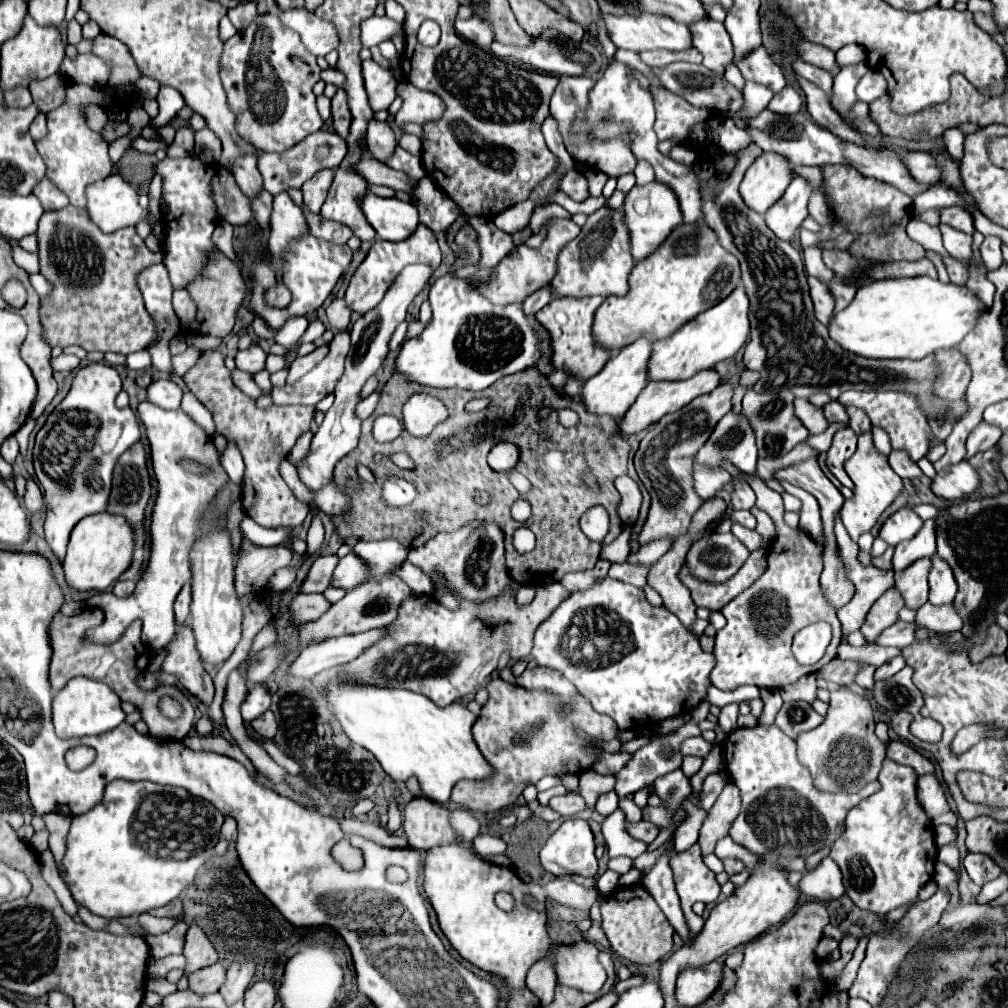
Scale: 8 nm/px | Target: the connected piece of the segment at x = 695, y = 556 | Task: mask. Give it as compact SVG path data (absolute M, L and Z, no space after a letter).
M731 532L703 536L687 554L689 574L707 584L725 584L747 560L747 546Z

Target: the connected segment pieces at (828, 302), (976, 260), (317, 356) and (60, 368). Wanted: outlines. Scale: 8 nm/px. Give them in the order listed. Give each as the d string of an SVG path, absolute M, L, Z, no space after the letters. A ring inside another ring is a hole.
M809 276L809 286L811 286L811 298L815 304L817 320L823 324L829 324L831 316L833 316L833 308L835 308L835 298L833 298L831 290L813 276Z
M978 231L973 233L973 258L972 263L968 266L969 279L967 280L967 288L971 288L975 294L979 294L979 298L991 306L993 304L993 292L995 292L995 286L993 282L989 282L986 278L987 269L980 259L979 247L983 242L983 235Z
M319 346L319 348L315 348L311 354L297 358L297 360L291 364L291 368L289 368L287 384L297 382L303 374L307 374L309 370L313 370L321 360L325 360L325 356L327 356L327 354L329 354L329 346Z
M61 354L57 358L51 358L51 368L53 372L71 372L81 364L81 360L77 356L69 356L69 354Z

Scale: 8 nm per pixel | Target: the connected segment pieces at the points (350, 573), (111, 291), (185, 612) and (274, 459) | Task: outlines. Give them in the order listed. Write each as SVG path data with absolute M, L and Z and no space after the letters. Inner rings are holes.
M347 554L339 560L339 566L335 568L335 578L331 580L331 586L351 590L371 578L371 568L367 562L363 562L357 554Z
M65 206L41 216L37 238L41 274L55 284L51 300L41 300L43 332L51 346L77 344L87 352L99 350L127 356L145 350L153 342L155 322L145 310L135 278L143 268L159 264L163 254L151 252L135 226L105 234L89 216L75 218L75 206ZM93 254L101 262L101 272L99 262L93 262ZM87 262L91 264L89 280Z
M187 582L181 588L181 592L179 592L177 600L175 600L175 618L177 618L177 622L185 620L189 616L189 604L191 604L191 584Z
M205 350L197 364L183 376L187 388L207 406L213 414L215 428L231 442L235 442L245 460L243 480L243 508L249 518L259 526L299 526L309 514L309 506L293 496L285 480L281 478L279 466L293 450L297 438L309 432L315 418L315 406L269 406L259 408L253 398L243 394L231 380L225 368L223 356L217 350Z

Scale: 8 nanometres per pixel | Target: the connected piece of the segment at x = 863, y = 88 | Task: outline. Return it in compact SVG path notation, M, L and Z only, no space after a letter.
M869 70L869 72L859 80L855 92L857 92L857 98L859 98L859 100L871 104L873 100L877 100L877 98L881 98L881 96L887 94L887 80L885 80L885 76L883 76L881 72Z

